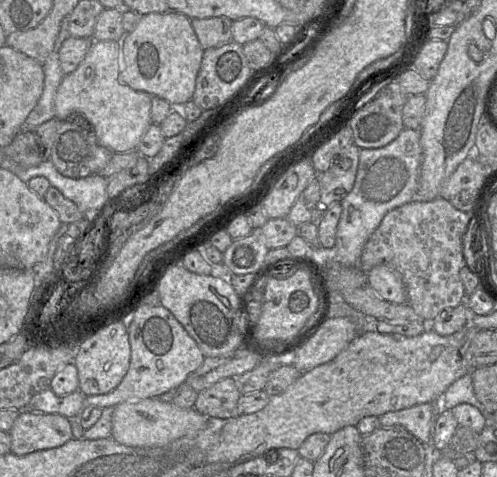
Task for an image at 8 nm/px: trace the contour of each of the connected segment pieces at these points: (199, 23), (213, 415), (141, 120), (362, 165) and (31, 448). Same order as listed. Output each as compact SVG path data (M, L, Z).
M225 16L191 19L192 27L204 50L233 41L232 22Z
M224 378L212 386L198 392L194 409L209 419L229 419L239 415L237 407L241 394L237 389L234 378Z
M92 41L77 69L62 79L54 97L55 118L81 115L94 130L98 142L113 151L136 150L151 121L152 95L136 91L119 81L121 42Z
M404 128L388 145L362 148L352 190L342 199L342 213L336 231L333 249L335 260L345 266L360 268L360 257L369 237L378 228L385 215L416 199L417 181L422 163L421 133L418 129Z
M28 409L19 413L9 434L10 452L17 456L57 448L73 439L70 420L67 417Z

